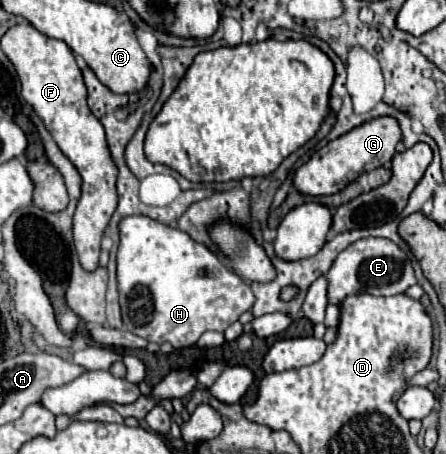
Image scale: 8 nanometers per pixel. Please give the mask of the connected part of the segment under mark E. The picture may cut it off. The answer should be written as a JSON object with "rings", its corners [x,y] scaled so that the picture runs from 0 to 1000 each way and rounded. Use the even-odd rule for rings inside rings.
{"rings":[[[812,524],[785,537],[758,559],[735,612],[735,661],[740,670],[762,670],[780,648],[825,643],[839,652],[883,652],[910,643],[937,617],[928,608],[928,586],[919,564],[874,524]]]}

